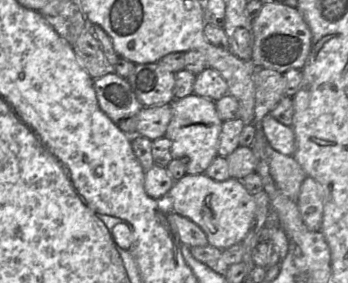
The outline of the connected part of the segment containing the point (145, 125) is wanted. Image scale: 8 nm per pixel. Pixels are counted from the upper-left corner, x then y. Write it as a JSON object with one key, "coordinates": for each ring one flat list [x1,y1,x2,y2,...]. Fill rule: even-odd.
{"coordinates":[[171,104,143,107,135,116,136,135,151,141,164,136,171,116]]}

